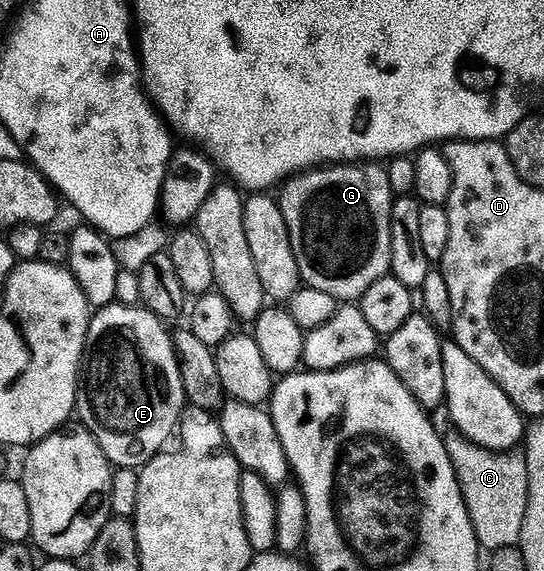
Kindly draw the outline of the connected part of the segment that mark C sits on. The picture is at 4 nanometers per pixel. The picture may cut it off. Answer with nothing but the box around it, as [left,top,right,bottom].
[444,429,528,553]

